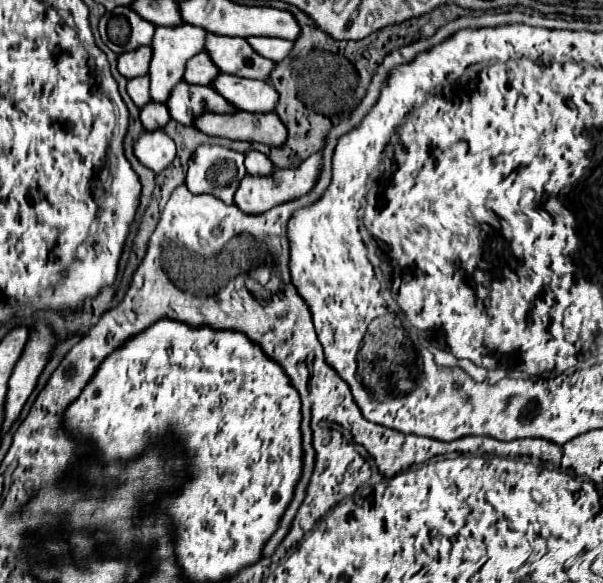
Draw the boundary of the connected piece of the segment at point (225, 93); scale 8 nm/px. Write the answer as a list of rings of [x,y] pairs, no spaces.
[[[217,74],[209,84],[229,104],[243,112],[273,112],[277,92],[263,80],[245,80],[233,74]]]

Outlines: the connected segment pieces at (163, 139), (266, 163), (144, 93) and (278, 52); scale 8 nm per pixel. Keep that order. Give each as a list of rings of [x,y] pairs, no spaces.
[[[153,130],[153,132],[141,134],[135,140],[133,152],[135,152],[137,160],[143,166],[147,166],[149,170],[153,170],[157,174],[157,172],[165,170],[173,162],[175,142],[163,130]]]
[[[251,150],[245,154],[245,170],[247,170],[247,174],[269,176],[273,172],[273,162],[265,154]]]
[[[139,76],[127,82],[127,94],[135,102],[137,108],[145,106],[145,102],[151,102],[149,98],[149,76]]]
[[[249,38],[249,44],[253,50],[257,50],[259,56],[269,58],[273,62],[279,62],[281,58],[285,58],[285,54],[289,54],[289,50],[293,48],[291,40],[281,40],[281,38]]]

